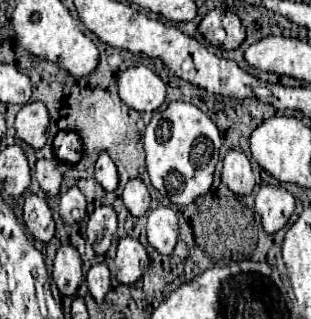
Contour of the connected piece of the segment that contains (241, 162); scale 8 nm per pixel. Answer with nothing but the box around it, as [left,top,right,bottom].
[223,151,255,195]

